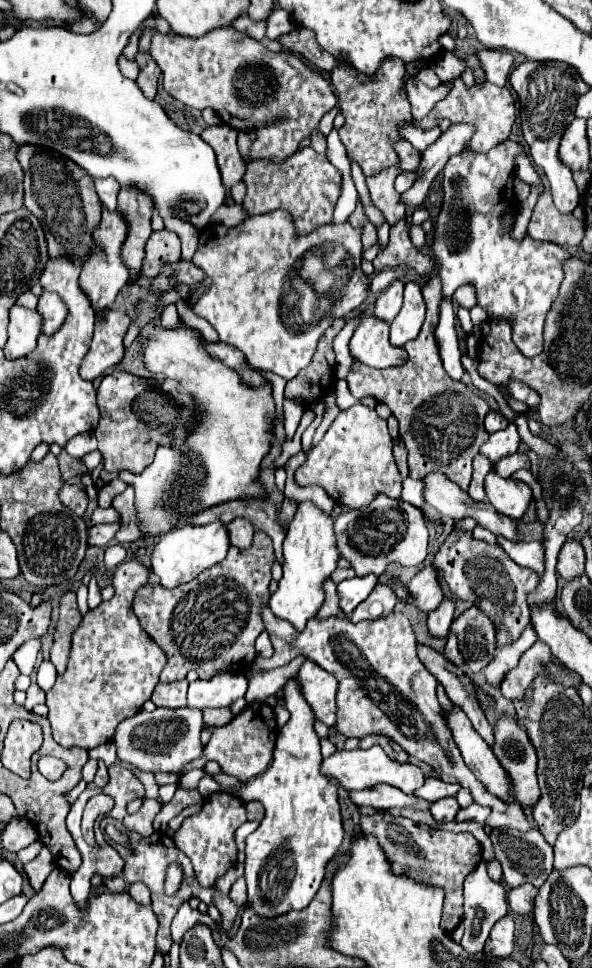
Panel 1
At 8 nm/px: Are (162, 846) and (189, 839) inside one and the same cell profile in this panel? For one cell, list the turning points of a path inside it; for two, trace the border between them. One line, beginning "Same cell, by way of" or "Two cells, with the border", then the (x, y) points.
Two cells, with the border (172, 837), (175, 845), (191, 859), (197, 881), (203, 887), (213, 886), (218, 878), (223, 877), (225, 873), (228, 873), (238, 864)

